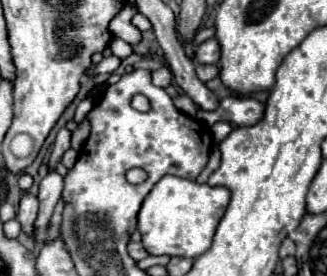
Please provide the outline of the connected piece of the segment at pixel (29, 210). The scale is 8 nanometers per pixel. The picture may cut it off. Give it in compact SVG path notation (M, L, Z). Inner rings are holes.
M23 193L21 195L17 221L21 223L21 227L23 227L23 231L27 235L33 235L33 221L37 217L37 207L39 207L39 201L37 201L35 195L31 195L31 193Z

